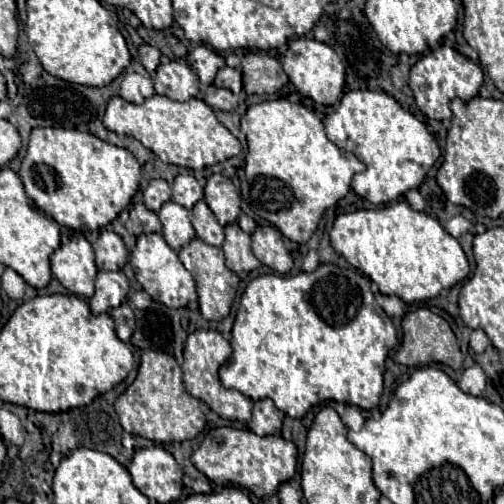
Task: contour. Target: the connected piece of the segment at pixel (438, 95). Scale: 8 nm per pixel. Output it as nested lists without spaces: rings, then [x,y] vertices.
[[[437,47],[429,55],[423,55],[409,73],[409,87],[413,89],[413,97],[417,107],[429,117],[429,119],[451,119],[449,111],[449,101],[459,97],[461,101],[471,101],[473,97],[479,95],[479,89],[483,85],[483,71],[479,65],[463,57],[451,47]]]

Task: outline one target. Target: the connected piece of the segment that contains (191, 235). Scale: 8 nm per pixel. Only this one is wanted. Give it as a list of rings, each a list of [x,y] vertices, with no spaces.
[[[167,201],[157,213],[157,217],[163,223],[163,237],[171,249],[179,251],[181,247],[189,245],[191,239],[195,239],[195,229],[191,225],[191,211],[187,211],[185,207]]]

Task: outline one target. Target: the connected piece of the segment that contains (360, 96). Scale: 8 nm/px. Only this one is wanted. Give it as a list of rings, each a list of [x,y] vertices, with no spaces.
[[[347,91],[337,111],[327,115],[325,131],[339,149],[351,151],[367,165],[363,173],[353,177],[351,187],[359,197],[375,205],[391,203],[409,189],[417,189],[441,157],[441,149],[427,127],[383,91]]]

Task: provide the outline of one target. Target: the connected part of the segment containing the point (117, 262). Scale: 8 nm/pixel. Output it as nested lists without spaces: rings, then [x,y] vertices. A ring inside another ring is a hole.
[[[103,231],[93,243],[93,249],[99,271],[121,271],[127,263],[127,249],[123,239],[113,231]]]

